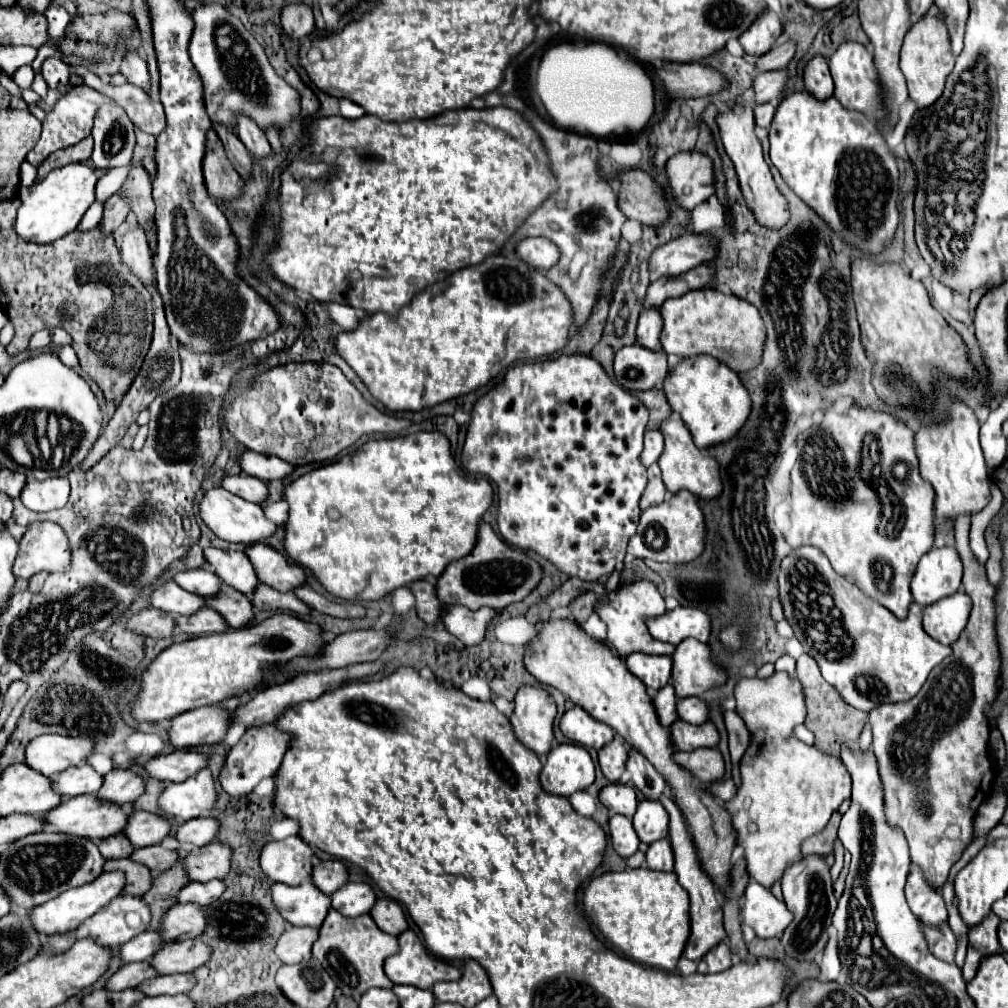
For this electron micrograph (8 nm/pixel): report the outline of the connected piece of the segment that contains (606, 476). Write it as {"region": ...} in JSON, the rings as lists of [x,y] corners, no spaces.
{"region":[[[561,355],[559,359],[549,359],[543,363],[525,363],[525,365],[515,365],[507,371],[503,383],[499,383],[495,389],[491,389],[485,397],[481,397],[471,413],[471,423],[467,429],[467,439],[463,445],[461,453],[461,463],[463,469],[473,473],[473,475],[487,475],[497,485],[499,493],[499,531],[503,539],[519,549],[525,551],[535,551],[537,555],[549,559],[555,563],[563,573],[571,577],[579,577],[583,581],[597,581],[601,575],[607,575],[615,569],[617,563],[623,561],[627,543],[635,535],[637,523],[639,523],[639,499],[645,491],[647,485],[647,469],[641,463],[639,455],[643,451],[643,433],[649,421],[649,409],[629,391],[625,391],[621,385],[617,385],[605,369],[589,355]]]}

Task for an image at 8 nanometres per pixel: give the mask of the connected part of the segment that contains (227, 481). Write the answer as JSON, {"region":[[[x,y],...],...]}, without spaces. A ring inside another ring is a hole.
{"region":[[[235,475],[235,477],[225,477],[223,479],[223,489],[235,493],[237,497],[251,501],[251,503],[263,503],[269,497],[265,481],[259,481],[251,475]]]}

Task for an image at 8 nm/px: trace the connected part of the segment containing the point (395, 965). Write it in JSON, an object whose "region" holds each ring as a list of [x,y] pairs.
{"region":[[[407,929],[399,937],[399,953],[385,961],[385,975],[395,985],[413,985],[431,989],[439,981],[459,981],[461,971],[453,965],[435,959],[421,945],[415,931]]]}

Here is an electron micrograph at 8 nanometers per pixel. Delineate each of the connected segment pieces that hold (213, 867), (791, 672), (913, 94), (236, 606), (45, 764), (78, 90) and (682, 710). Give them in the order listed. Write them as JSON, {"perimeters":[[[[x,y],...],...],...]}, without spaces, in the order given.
{"perimeters":[[[[213,841],[191,851],[191,855],[185,859],[185,865],[193,881],[205,883],[211,879],[225,879],[231,867],[231,847],[221,841]]],[[[783,655],[777,663],[775,663],[775,671],[785,671],[791,679],[795,679],[795,659],[789,655]]],[[[935,11],[927,13],[923,19],[913,23],[913,27],[905,35],[905,43],[901,47],[901,71],[907,79],[909,99],[917,105],[917,109],[931,107],[943,93],[945,79],[953,71],[955,57],[951,53],[949,45],[949,33],[943,25],[941,17],[937,17]]],[[[221,585],[221,593],[211,599],[211,607],[219,611],[233,629],[241,629],[253,619],[251,599],[229,585]]],[[[43,735],[27,745],[25,763],[41,771],[47,777],[59,775],[67,767],[83,765],[93,753],[93,741],[85,737],[63,737],[63,735]]],[[[79,85],[79,87],[71,87],[63,97],[61,101],[55,105],[55,109],[51,113],[47,113],[47,123],[43,125],[43,133],[41,133],[41,139],[39,143],[35,145],[35,149],[27,155],[27,161],[33,165],[33,167],[39,167],[53,151],[59,151],[59,149],[65,149],[65,147],[71,147],[75,143],[79,143],[81,139],[89,137],[91,135],[91,127],[93,127],[93,119],[95,119],[95,113],[97,109],[107,103],[107,97],[87,85]]],[[[685,697],[677,703],[679,719],[689,723],[705,723],[709,721],[709,707],[701,697]]]]}

